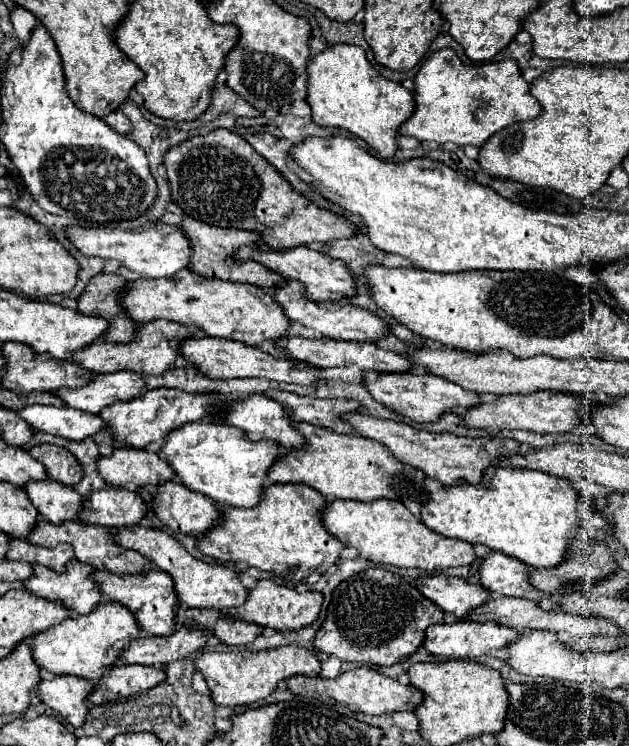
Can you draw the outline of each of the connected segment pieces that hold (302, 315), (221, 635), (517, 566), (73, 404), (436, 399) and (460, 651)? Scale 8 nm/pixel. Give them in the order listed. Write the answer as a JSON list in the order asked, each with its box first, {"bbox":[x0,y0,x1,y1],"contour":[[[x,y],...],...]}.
[{"bbox":[272,280,388,342],"contour":[[[286,280],[280,286],[272,288],[272,296],[278,304],[282,304],[282,310],[286,312],[290,324],[306,326],[326,338],[334,340],[356,340],[356,342],[374,342],[380,336],[388,334],[388,326],[374,314],[370,314],[364,308],[356,308],[350,304],[332,304],[332,302],[312,302],[302,294],[302,284],[294,280]]]},{"bbox":[212,616,262,646],"contour":[[[228,616],[228,618],[216,620],[212,626],[212,632],[222,644],[240,646],[240,644],[250,644],[262,632],[262,626]]]},{"bbox":[478,552,556,610],"contour":[[[490,552],[478,568],[480,584],[496,596],[518,596],[534,600],[544,610],[554,610],[556,602],[550,594],[538,592],[528,584],[528,566],[502,552]]]},{"bbox":[54,370,146,414],"contour":[[[122,370],[122,372],[96,374],[82,388],[74,388],[74,390],[62,388],[56,390],[54,394],[62,398],[62,402],[70,408],[98,414],[104,406],[114,404],[118,400],[130,400],[142,392],[146,392],[142,376],[130,370]]]},{"bbox":[362,372,478,422],"contour":[[[364,372],[362,374],[364,386],[370,392],[370,396],[384,404],[386,408],[390,408],[396,414],[404,414],[406,418],[414,420],[414,422],[434,422],[438,420],[438,416],[442,416],[444,412],[448,412],[454,406],[462,406],[462,408],[472,408],[476,406],[478,394],[460,388],[458,384],[450,382],[450,380],[442,380],[434,374],[412,374],[412,372]]]},{"bbox":[422,620,518,658],"contour":[[[458,620],[454,624],[432,624],[426,628],[426,638],[422,642],[422,648],[428,650],[434,656],[444,656],[444,658],[472,658],[472,656],[482,656],[492,650],[506,648],[518,632],[508,626],[500,626],[496,622],[468,622],[468,620]]]}]

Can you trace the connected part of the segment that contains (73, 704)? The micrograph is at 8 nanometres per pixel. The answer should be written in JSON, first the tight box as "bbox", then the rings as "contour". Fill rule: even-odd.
{"bbox":[36,676,92,728],"contour":[[[54,676],[52,680],[40,680],[36,696],[52,708],[58,716],[70,722],[74,728],[84,724],[88,714],[86,696],[92,692],[92,682],[76,676]]]}

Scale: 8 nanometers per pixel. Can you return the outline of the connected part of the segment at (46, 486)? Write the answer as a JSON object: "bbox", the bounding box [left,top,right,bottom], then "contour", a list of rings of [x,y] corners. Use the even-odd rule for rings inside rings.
{"bbox":[22,482,82,524],"contour":[[[26,482],[22,488],[28,494],[30,502],[38,508],[38,514],[48,522],[60,524],[64,520],[74,520],[82,508],[82,496],[60,482]]]}

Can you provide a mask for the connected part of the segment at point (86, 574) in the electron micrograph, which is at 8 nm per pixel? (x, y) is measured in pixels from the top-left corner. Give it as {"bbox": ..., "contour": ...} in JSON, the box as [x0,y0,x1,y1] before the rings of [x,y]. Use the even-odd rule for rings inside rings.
{"bbox":[24,562,104,614],"contour":[[[70,562],[70,568],[66,568],[66,572],[52,572],[50,568],[34,564],[32,576],[28,580],[24,580],[24,588],[38,598],[66,606],[72,614],[88,614],[98,602],[104,600],[98,584],[94,580],[90,580],[92,570],[94,570],[92,566],[86,566],[82,562]]]}

